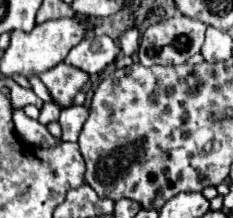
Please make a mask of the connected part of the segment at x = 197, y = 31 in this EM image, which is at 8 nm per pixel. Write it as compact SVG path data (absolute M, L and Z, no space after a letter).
M172 16L150 26L140 42L140 64L144 66L172 66L184 64L190 56L200 52L204 44L206 24L188 16Z

